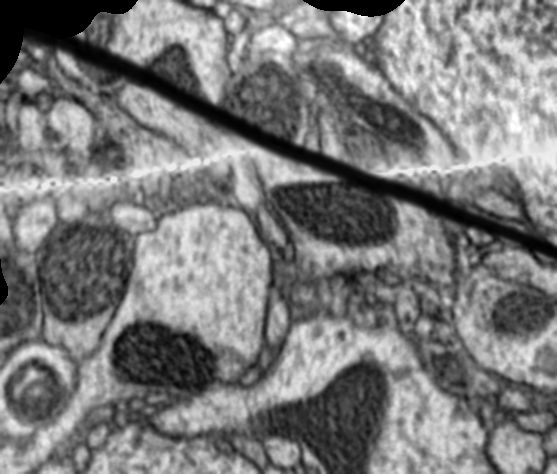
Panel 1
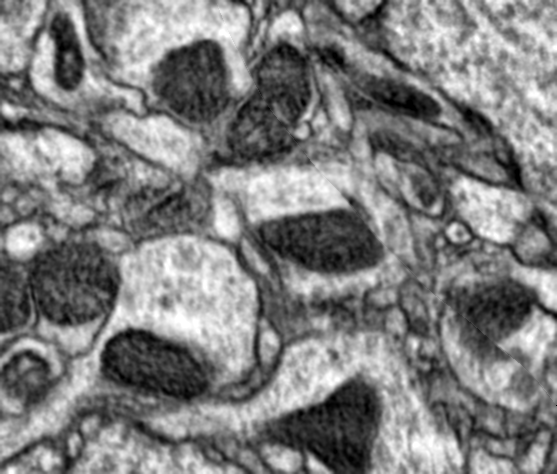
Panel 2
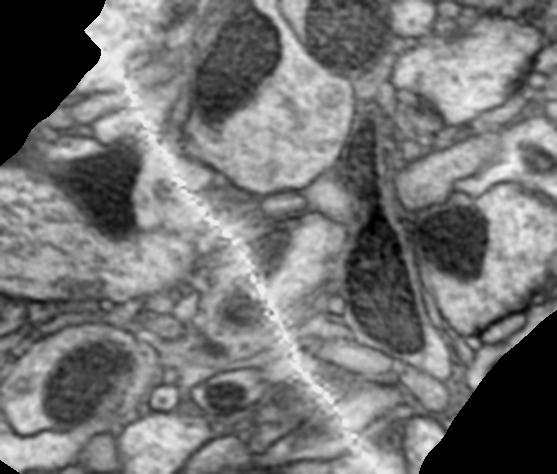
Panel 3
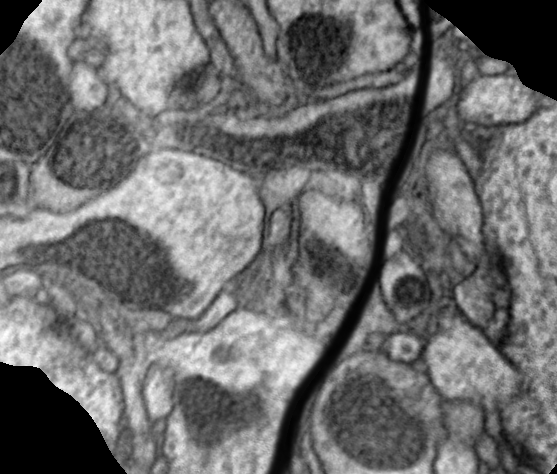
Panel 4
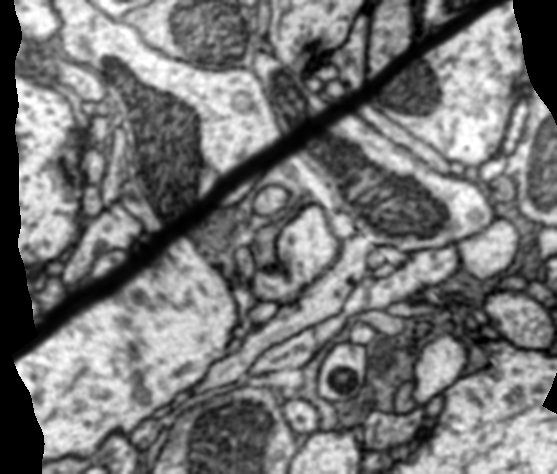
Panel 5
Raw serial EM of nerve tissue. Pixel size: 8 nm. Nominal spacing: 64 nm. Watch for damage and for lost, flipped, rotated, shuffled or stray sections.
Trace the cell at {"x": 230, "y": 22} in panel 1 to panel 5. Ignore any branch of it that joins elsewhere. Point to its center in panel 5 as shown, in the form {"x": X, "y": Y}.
{"x": 503, "y": 190}

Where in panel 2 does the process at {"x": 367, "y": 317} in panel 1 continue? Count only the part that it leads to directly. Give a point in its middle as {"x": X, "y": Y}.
{"x": 344, "y": 319}

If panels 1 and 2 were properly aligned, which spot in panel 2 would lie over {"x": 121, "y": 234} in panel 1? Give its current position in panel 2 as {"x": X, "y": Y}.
{"x": 106, "y": 253}

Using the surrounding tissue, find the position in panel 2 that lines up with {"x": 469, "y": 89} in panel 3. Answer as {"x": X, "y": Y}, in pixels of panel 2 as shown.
{"x": 58, "y": 157}

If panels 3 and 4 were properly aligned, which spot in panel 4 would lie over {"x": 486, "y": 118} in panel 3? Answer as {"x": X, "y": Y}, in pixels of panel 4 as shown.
{"x": 202, "y": 20}

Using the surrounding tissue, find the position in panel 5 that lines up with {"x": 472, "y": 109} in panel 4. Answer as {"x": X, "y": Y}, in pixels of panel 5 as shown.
{"x": 493, "y": 304}

